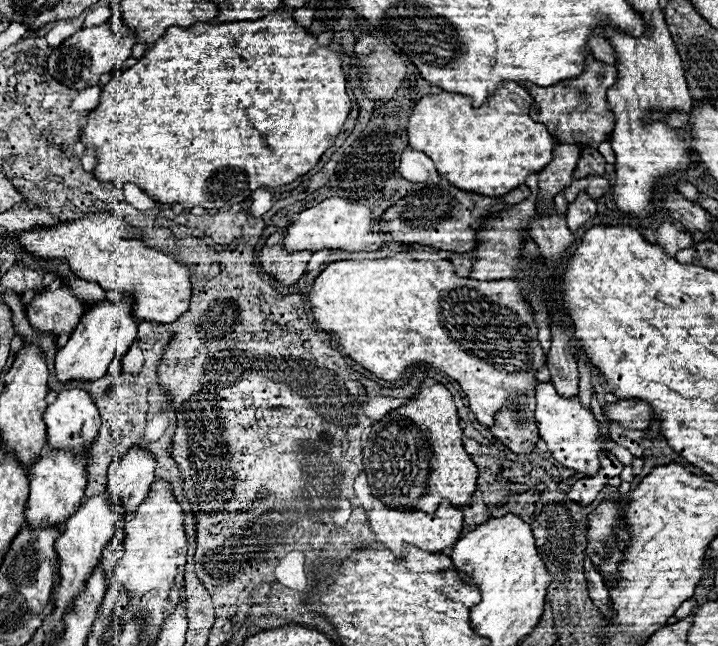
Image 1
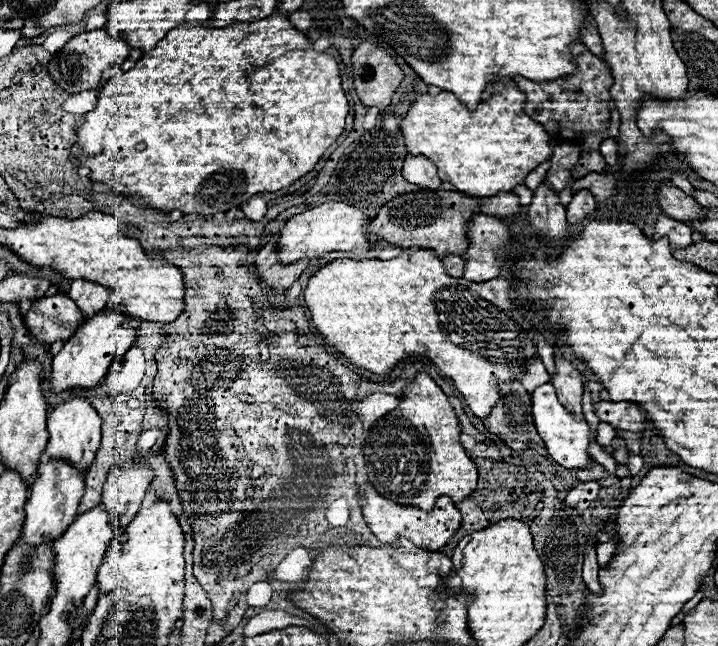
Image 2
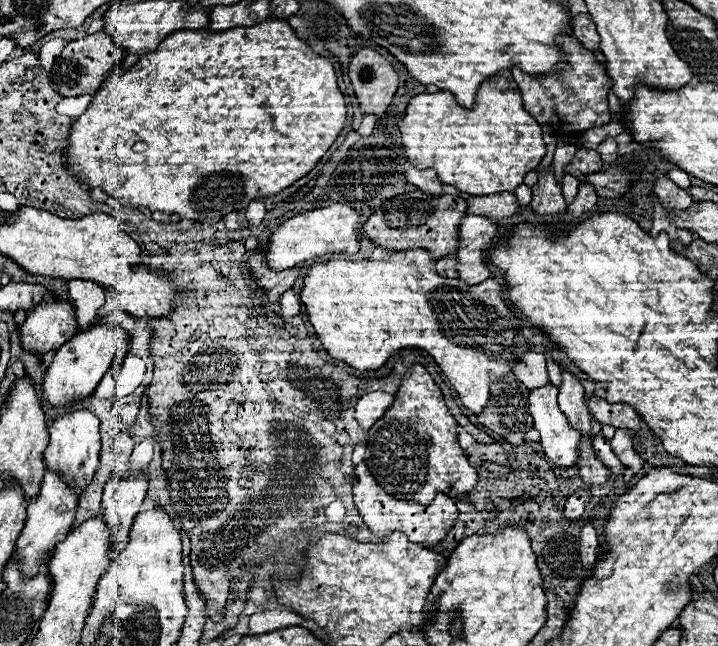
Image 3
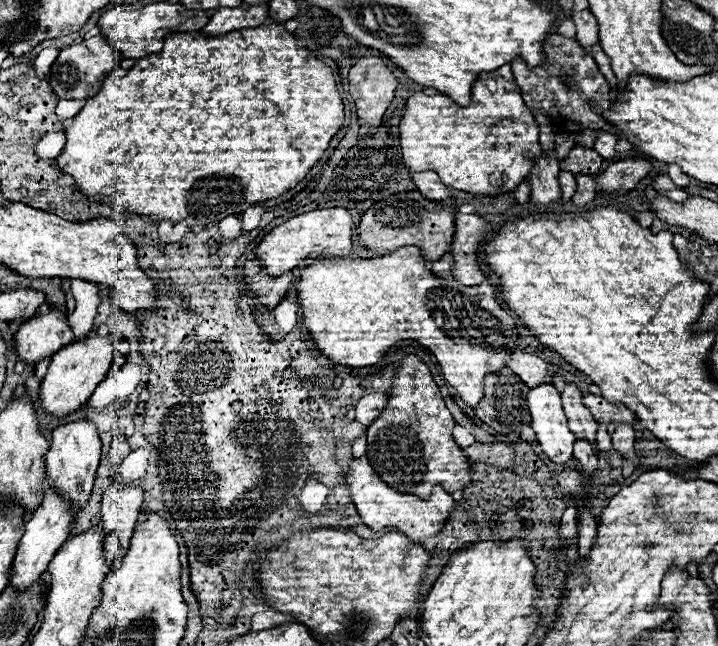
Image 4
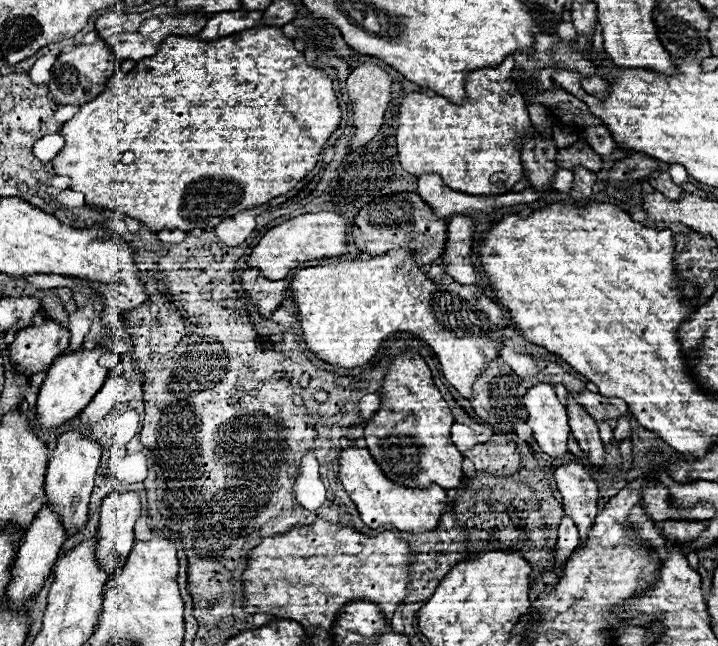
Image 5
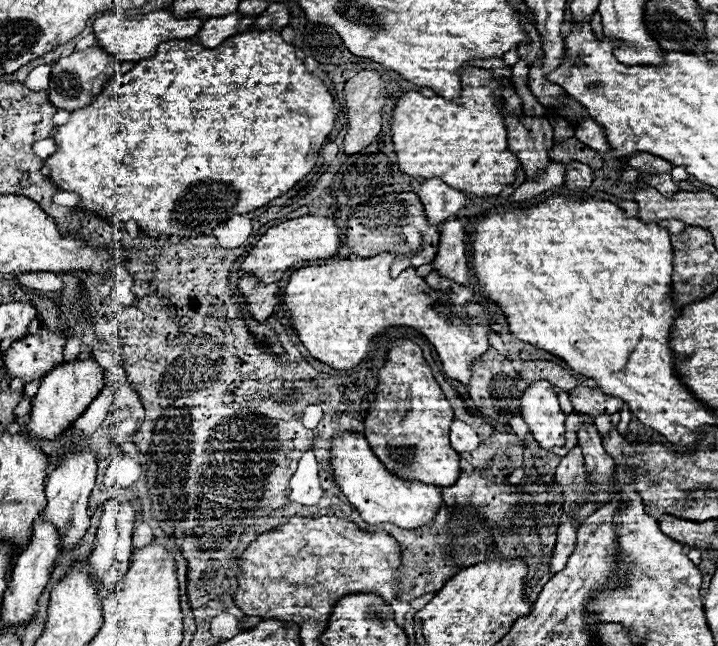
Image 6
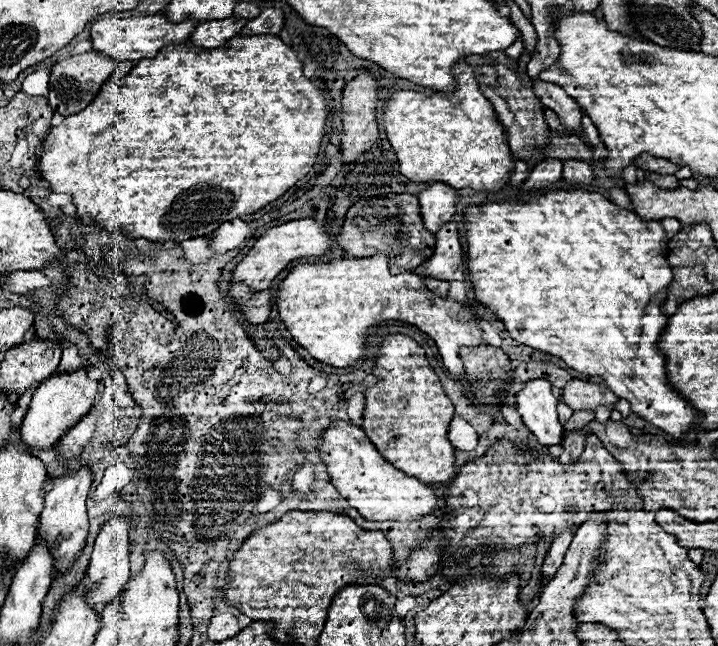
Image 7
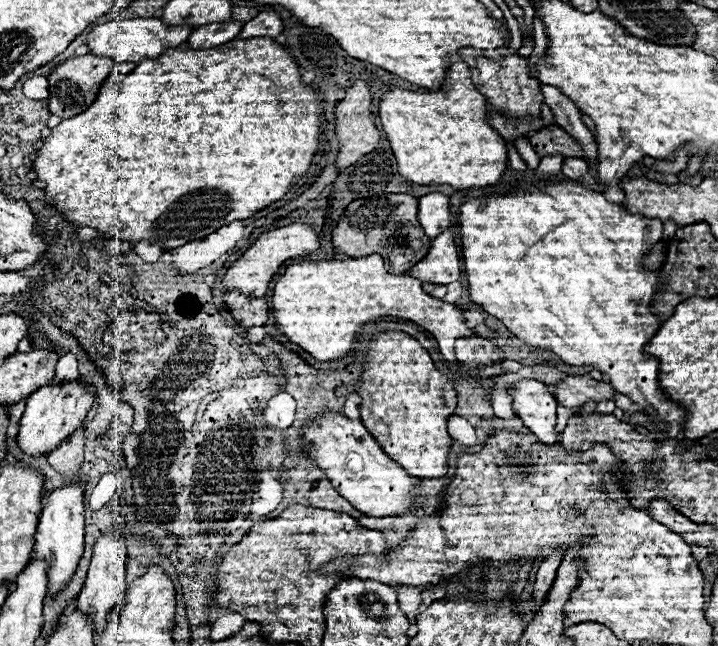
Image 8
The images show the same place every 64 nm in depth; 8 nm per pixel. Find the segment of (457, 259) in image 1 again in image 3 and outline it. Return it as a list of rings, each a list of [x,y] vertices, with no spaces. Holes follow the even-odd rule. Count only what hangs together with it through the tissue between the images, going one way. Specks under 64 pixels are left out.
[[[444,256],[444,258],[436,260],[436,270],[438,270],[442,276],[448,276],[448,278],[458,278],[456,264],[458,264],[458,260],[456,260],[454,256]]]

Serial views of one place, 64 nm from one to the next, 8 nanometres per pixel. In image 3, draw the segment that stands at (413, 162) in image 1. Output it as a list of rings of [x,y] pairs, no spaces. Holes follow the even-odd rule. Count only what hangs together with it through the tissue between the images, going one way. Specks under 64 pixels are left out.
[[[408,166],[406,170],[406,178],[410,184],[418,186],[422,192],[430,194],[430,196],[442,196],[442,182],[438,180],[436,172],[432,168],[428,170],[416,170],[414,166]]]

